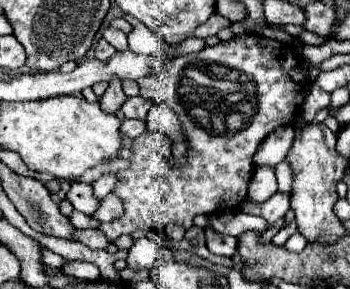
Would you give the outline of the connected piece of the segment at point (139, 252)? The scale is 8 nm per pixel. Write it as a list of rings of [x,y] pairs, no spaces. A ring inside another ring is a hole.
[[[142,237],[129,249],[127,265],[134,271],[140,271],[140,269],[152,271],[156,265],[156,259],[158,259],[158,251],[160,251],[160,247],[152,239]]]

